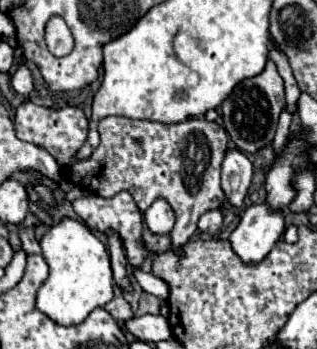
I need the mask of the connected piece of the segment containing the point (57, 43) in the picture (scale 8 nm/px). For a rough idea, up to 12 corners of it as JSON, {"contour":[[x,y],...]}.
{"contour":[[61,16],[45,27],[45,42],[53,56],[73,50],[73,36]]}

